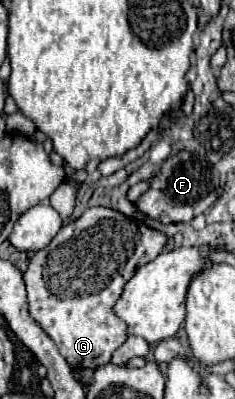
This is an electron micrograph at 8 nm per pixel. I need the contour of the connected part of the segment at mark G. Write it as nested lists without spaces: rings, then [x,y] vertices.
[[[89,208],[75,222],[63,226],[57,236],[41,250],[37,250],[23,274],[27,286],[29,314],[57,344],[59,354],[69,362],[71,368],[97,368],[111,360],[111,354],[127,340],[127,326],[113,314],[113,304],[123,292],[125,282],[135,274],[147,252],[159,254],[165,244],[165,236],[147,228],[145,224],[125,218],[121,212],[111,208]]]

